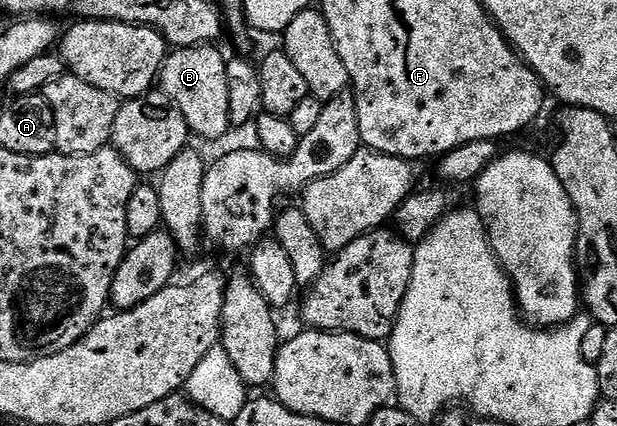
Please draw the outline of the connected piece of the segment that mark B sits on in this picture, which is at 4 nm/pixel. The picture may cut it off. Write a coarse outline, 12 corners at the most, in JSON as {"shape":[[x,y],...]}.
{"shape":[[215,45],[180,47],[157,80],[187,130],[232,130],[227,59]]}

